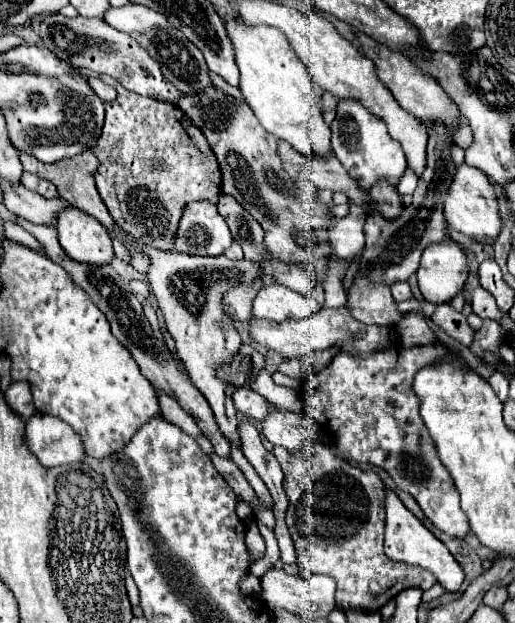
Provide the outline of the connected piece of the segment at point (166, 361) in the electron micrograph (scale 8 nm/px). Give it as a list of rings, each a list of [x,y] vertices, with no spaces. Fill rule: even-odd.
[[[19,219],[17,223],[19,223],[21,227],[25,227],[29,233],[33,233],[33,235],[43,243],[47,257],[49,257],[51,261],[55,261],[57,265],[61,265],[61,267],[73,277],[73,281],[93,299],[93,303],[107,315],[107,319],[109,319],[109,323],[111,323],[113,335],[131,351],[133,359],[137,361],[137,365],[141,367],[141,371],[145,373],[145,377],[153,383],[153,387],[159,389],[159,391],[163,391],[165,395],[173,397],[173,399],[197,421],[201,433],[211,441],[215,453],[217,453],[219,457],[227,457],[227,459],[229,459],[229,457],[231,457],[231,445],[229,445],[229,441],[221,435],[221,431],[219,431],[219,427],[217,427],[217,421],[215,421],[215,417],[211,415],[209,403],[205,401],[203,393],[189,381],[189,373],[185,373],[185,367],[183,367],[181,359],[179,359],[179,357],[175,359],[173,353],[169,351],[169,347],[167,347],[163,341],[159,341],[159,339],[155,337],[155,333],[153,333],[153,329],[151,329],[147,317],[143,315],[143,309],[141,309],[139,299],[127,289],[127,285],[125,285],[123,279],[113,271],[113,267],[111,267],[111,265],[81,265],[81,263],[73,261],[67,253],[63,253],[61,243],[59,243],[59,239],[57,239],[57,229],[55,229],[53,225],[49,225],[49,227],[47,227],[47,225],[33,225],[33,223],[23,221],[23,219]]]

